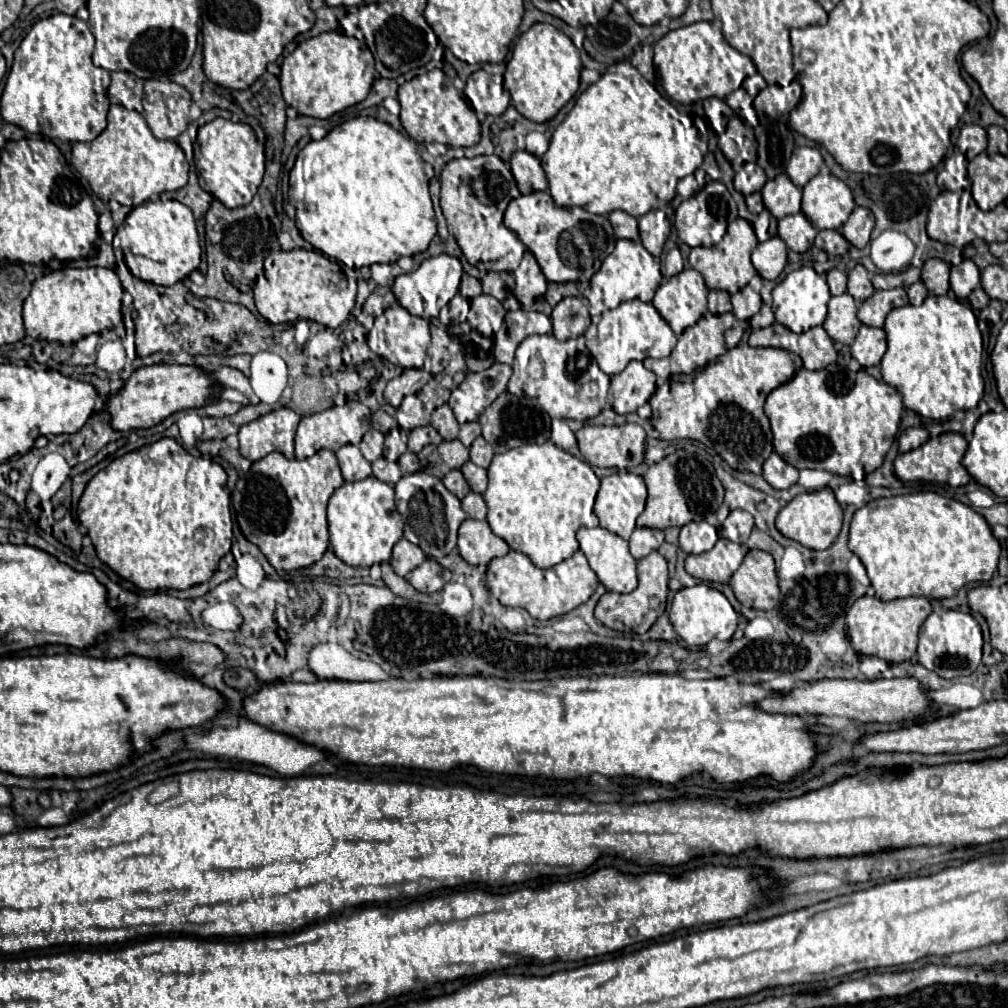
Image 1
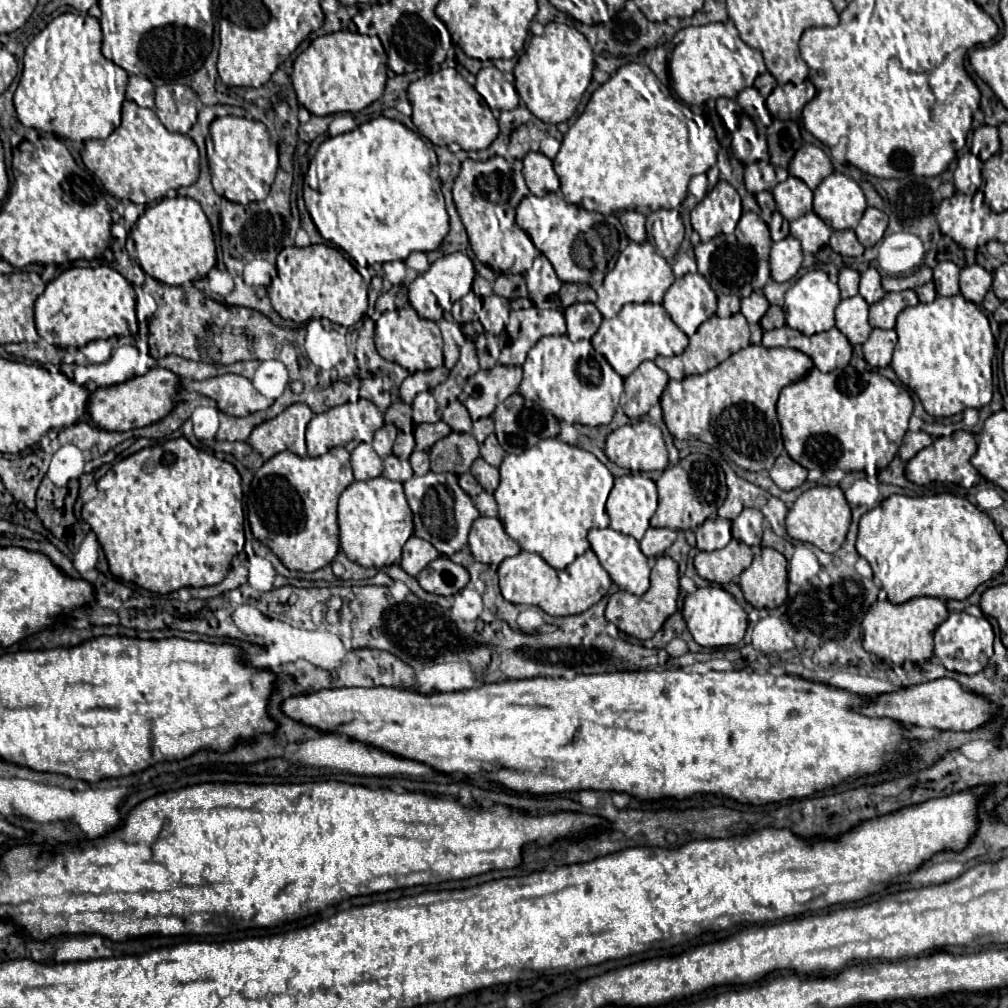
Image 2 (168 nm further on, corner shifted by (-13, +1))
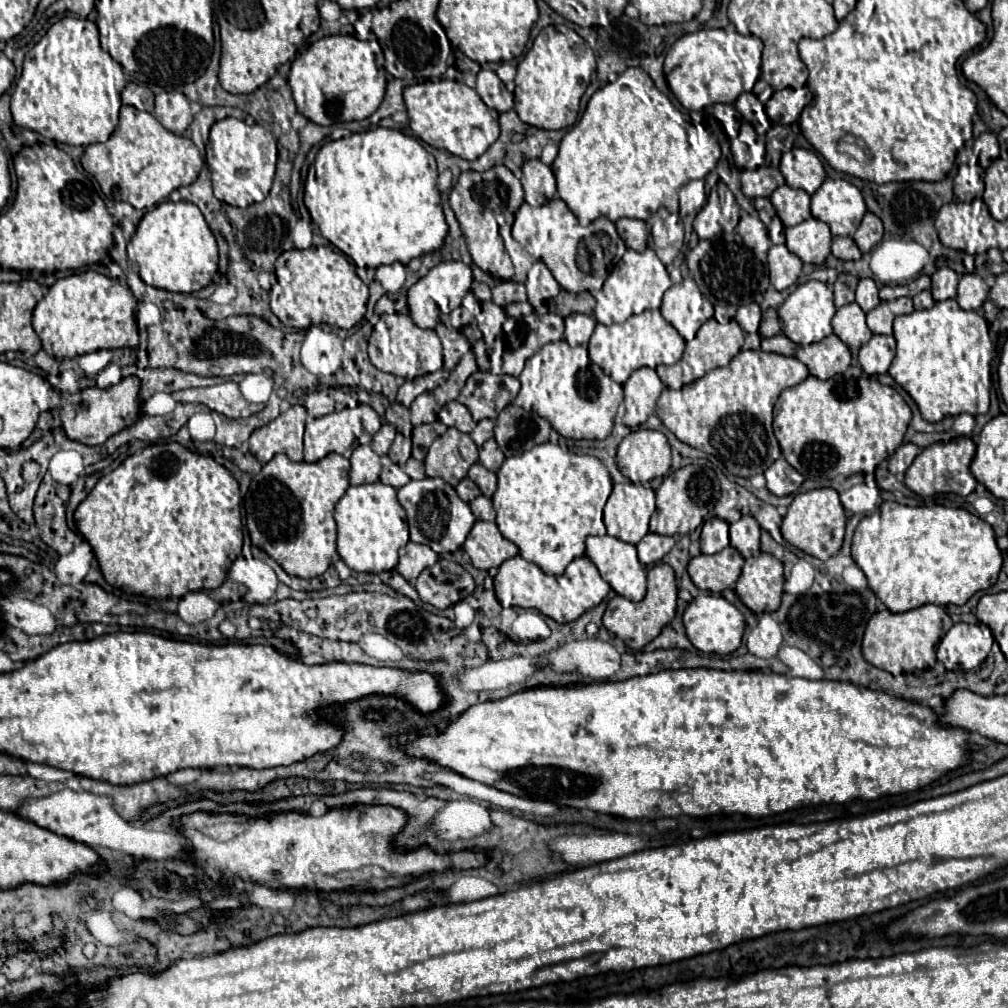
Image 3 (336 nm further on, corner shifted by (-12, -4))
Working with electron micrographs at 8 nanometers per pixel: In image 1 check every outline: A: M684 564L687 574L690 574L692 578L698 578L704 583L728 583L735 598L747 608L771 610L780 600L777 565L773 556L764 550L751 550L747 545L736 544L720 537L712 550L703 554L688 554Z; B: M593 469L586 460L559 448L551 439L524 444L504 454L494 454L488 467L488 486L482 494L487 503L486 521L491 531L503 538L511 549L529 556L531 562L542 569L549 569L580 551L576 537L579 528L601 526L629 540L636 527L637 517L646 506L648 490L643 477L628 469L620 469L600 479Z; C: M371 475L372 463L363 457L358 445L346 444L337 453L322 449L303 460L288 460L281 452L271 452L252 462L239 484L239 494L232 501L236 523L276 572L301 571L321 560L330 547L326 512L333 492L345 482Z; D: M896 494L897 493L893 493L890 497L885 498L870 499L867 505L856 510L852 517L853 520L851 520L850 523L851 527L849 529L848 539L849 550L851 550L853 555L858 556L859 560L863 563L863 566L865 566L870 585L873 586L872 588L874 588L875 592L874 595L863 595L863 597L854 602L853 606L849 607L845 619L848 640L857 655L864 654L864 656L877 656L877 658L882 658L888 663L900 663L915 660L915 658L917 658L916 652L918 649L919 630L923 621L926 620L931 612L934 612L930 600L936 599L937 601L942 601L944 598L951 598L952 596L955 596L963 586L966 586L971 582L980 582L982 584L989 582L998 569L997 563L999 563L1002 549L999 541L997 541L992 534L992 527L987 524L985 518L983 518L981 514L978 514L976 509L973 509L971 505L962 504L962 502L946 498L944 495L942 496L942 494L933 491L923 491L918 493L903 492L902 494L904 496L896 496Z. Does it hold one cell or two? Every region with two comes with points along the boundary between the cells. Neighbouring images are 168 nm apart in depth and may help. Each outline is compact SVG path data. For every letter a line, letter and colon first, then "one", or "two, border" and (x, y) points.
A: two, border (748, 549), (742, 562), (730, 576), (728, 582)
B: two, border (600, 479), (593, 502), (594, 514), (599, 525)
C: two, border (336, 453), (335, 457), (341, 475), (346, 481)
D: two, border (874, 595), (884, 600), (921, 595), (930, 599)

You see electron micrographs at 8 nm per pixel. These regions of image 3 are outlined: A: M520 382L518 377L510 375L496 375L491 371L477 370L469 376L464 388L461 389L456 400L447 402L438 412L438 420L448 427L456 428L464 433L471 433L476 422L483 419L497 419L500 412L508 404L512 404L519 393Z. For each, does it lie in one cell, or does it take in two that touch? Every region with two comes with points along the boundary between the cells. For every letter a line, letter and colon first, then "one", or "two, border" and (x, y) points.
A: two, border (456, 400), (468, 409), (475, 423)

